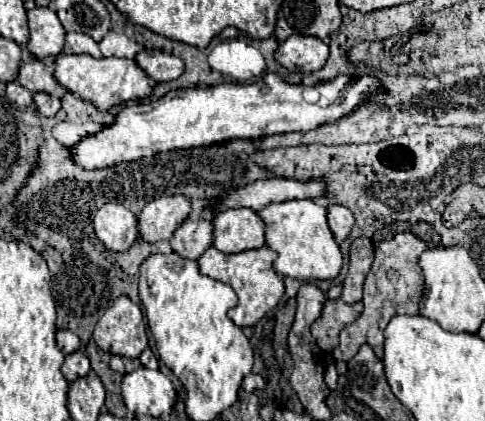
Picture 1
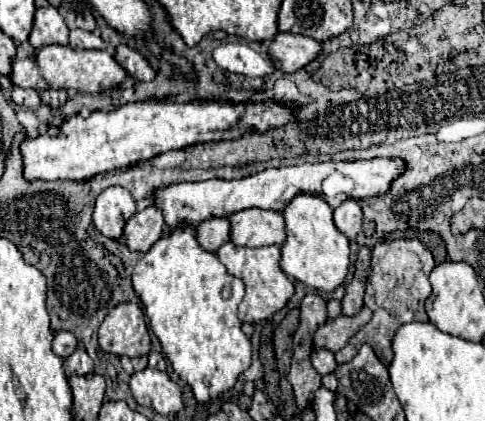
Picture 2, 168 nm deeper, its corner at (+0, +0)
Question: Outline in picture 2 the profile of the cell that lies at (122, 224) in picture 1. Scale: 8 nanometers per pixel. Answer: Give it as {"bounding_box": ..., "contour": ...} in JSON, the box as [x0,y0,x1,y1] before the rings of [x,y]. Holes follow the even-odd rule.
{"bounding_box":[93,186,135,240],"contour":[[[123,186],[105,188],[95,202],[93,224],[97,230],[113,240],[119,240],[127,218],[135,214],[135,200]]]}

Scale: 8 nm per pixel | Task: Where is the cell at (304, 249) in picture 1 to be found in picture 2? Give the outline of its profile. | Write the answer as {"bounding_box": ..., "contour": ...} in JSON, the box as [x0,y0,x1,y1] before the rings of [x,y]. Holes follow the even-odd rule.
{"bounding_box":[281,194,351,292],"contour":[[[297,194],[283,210],[287,242],[281,246],[281,270],[297,282],[321,292],[333,292],[345,282],[351,264],[349,238],[333,222],[333,208],[315,194]]]}

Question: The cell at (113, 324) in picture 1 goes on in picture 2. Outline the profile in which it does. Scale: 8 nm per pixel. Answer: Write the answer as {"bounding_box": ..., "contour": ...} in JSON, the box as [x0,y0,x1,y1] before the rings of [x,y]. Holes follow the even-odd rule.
{"bounding_box":[99,302,151,358],"contour":[[[131,302],[115,306],[99,328],[99,346],[103,352],[129,358],[149,354],[151,338],[141,308]]]}

